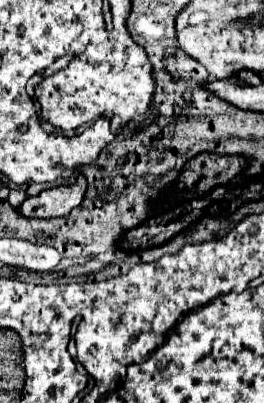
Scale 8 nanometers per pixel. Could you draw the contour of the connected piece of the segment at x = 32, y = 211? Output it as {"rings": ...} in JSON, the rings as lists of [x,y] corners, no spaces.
{"rings":[[[80,174],[70,186],[54,186],[40,192],[34,198],[26,198],[20,204],[20,212],[28,218],[58,218],[70,214],[76,208],[86,192],[86,178]]]}

